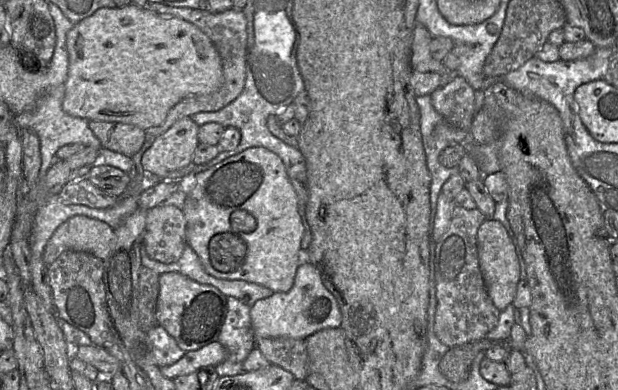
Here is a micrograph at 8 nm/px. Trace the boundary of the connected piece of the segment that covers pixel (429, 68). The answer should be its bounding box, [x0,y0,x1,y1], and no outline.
[410,22,449,75]

